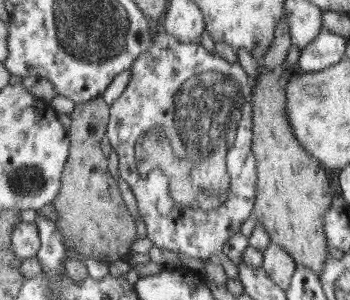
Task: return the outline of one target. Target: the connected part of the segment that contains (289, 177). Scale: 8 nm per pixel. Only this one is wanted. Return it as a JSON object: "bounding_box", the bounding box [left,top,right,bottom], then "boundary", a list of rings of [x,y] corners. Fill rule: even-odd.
{"bounding_box":[252,66,331,274],"boundary":[[[259,66],[259,74],[252,86],[254,106],[253,154],[257,158],[260,180],[256,206],[253,212],[257,223],[263,225],[270,239],[292,257],[295,265],[301,265],[315,274],[325,265],[326,234],[322,229],[324,214],[330,209],[331,194],[329,180],[319,168],[319,161],[307,156],[288,125],[284,113],[285,96],[281,86],[280,70],[267,71]],[[311,168],[311,176],[309,174]]]}

